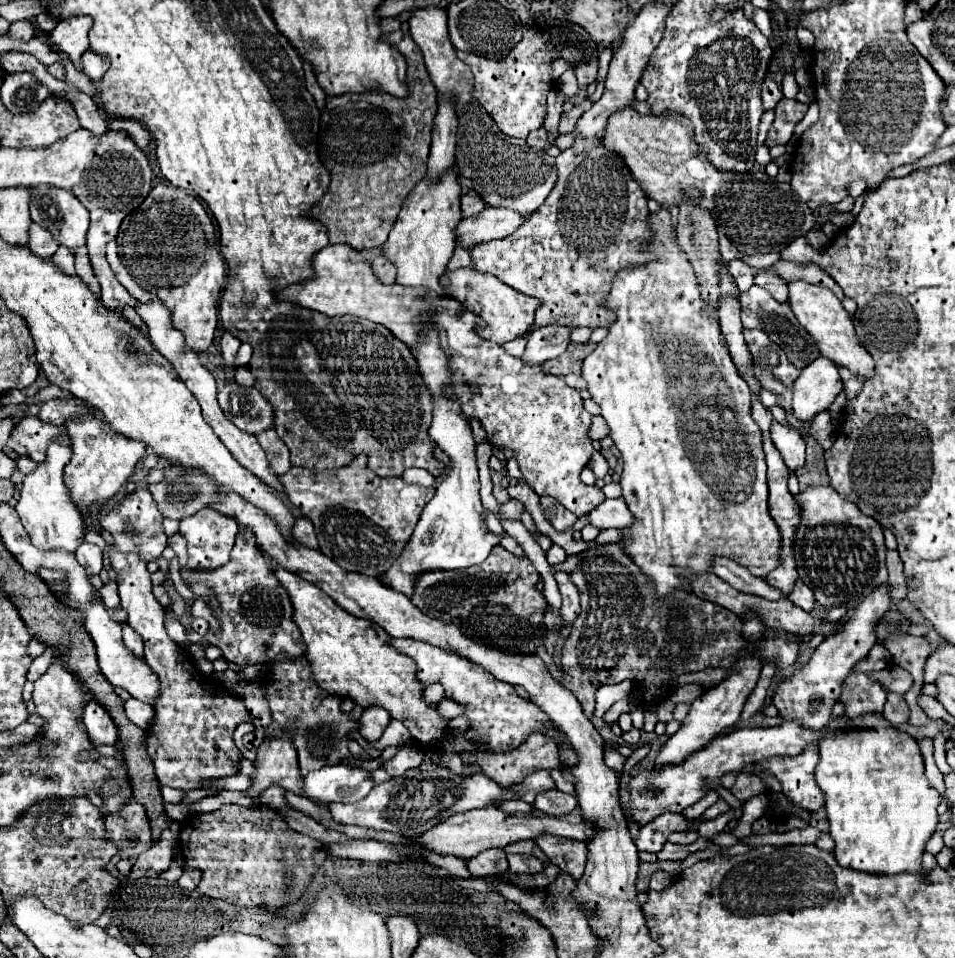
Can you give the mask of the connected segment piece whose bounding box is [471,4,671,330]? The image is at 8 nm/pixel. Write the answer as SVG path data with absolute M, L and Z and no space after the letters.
M659 4L659 6L645 6L645 8L639 12L639 16L635 16L635 20L631 22L631 26L625 30L623 44L621 44L619 50L613 54L613 60L611 60L611 66L609 66L609 74L607 74L607 82L605 82L605 92L603 92L601 100L595 102L589 110L585 110L583 116L579 118L577 128L575 128L575 134L577 134L575 144L573 144L569 150L563 150L563 152L557 156L559 182L555 184L555 190L551 190L551 194L547 196L547 200L539 206L539 210L537 210L513 236L507 236L507 238L503 238L503 240L491 240L491 242L487 242L487 244L481 242L481 244L477 244L477 246L471 248L471 258L473 258L475 270L493 274L493 276L497 276L497 278L507 278L507 284L509 284L509 286L513 286L515 290L519 290L519 292L523 292L523 294L537 296L537 298L543 302L543 304L539 306L537 314L535 314L535 326L531 326L531 330L533 330L533 328L539 328L539 326L547 326L547 324L561 324L561 326L573 326L573 328L577 328L577 326L589 326L589 328L597 328L597 326L607 328L607 326L611 326L611 324L615 322L615 312L611 312L611 310L605 308L605 298L609 296L613 276L615 276L619 270L623 270L623 268L645 266L647 262L653 262L653 260L655 260L655 254L651 254L649 250L641 250L641 244L651 242L651 228L649 228L649 222L647 222L647 216L649 216L649 210L647 210L647 194L643 192L643 188L639 188L641 184L633 178L633 174L631 174L631 170L627 168L625 160L623 160L619 154L609 152L609 150L603 146L603 136L605 136L607 120L609 120L611 114L621 112L621 110L625 110L625 108L633 108L635 88L637 88L637 84L639 84L639 80L641 80L641 76L643 76L643 72L645 72L645 68L647 68L647 62L649 62L651 52L655 50L655 46L659 44L659 40L661 40L661 36L663 36L663 26L665 26L665 18L667 18L669 10L671 10L671 6L663 6L663 4Z

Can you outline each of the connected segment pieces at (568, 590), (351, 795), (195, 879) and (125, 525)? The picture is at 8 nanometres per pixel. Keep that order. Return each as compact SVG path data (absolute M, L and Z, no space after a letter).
M555 574L555 580L557 580L559 590L561 590L561 596L563 596L563 604L561 604L561 610L559 610L559 614L561 614L561 626L559 626L559 630L561 630L563 626L571 626L575 622L575 618L581 612L581 606L579 606L579 592L575 590L575 584L571 582L569 574Z
M351 764L323 766L321 770L315 770L303 778L303 782L305 794L323 802L355 802L365 798L375 786L371 772Z
M185 870L177 884L181 888L185 888L185 890L195 890L197 884L199 884L199 880L201 880L201 872L199 870Z
M139 486L133 494L127 494L113 508L101 508L97 512L97 520L105 530L109 530L113 534L117 552L123 552L123 554L135 552L135 554L139 554L139 558L149 562L149 560L157 560L167 546L167 536L161 526L161 514L147 488Z

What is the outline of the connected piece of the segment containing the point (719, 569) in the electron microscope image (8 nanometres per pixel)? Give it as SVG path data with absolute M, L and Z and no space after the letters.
M715 556L713 562L711 562L711 570L713 570L713 574L717 578L721 578L729 586L737 588L739 592L755 594L755 596L761 596L765 600L779 600L779 598L783 598L783 594L779 594L779 590L771 588L763 578L751 576L747 568L739 566L737 562L733 562L729 558Z

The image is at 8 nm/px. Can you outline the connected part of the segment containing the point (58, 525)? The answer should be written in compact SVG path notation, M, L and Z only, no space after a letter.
M51 442L47 448L47 460L37 464L37 470L27 474L23 480L21 500L17 502L15 510L25 526L31 544L39 550L65 550L75 552L85 536L85 522L75 504L69 498L69 490L63 482L63 468L71 460L71 448L63 446L61 442Z

